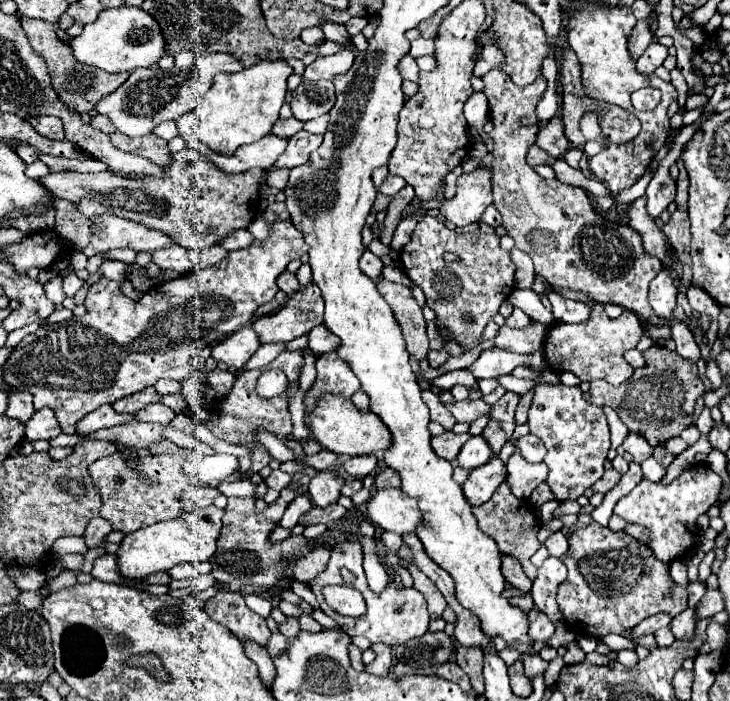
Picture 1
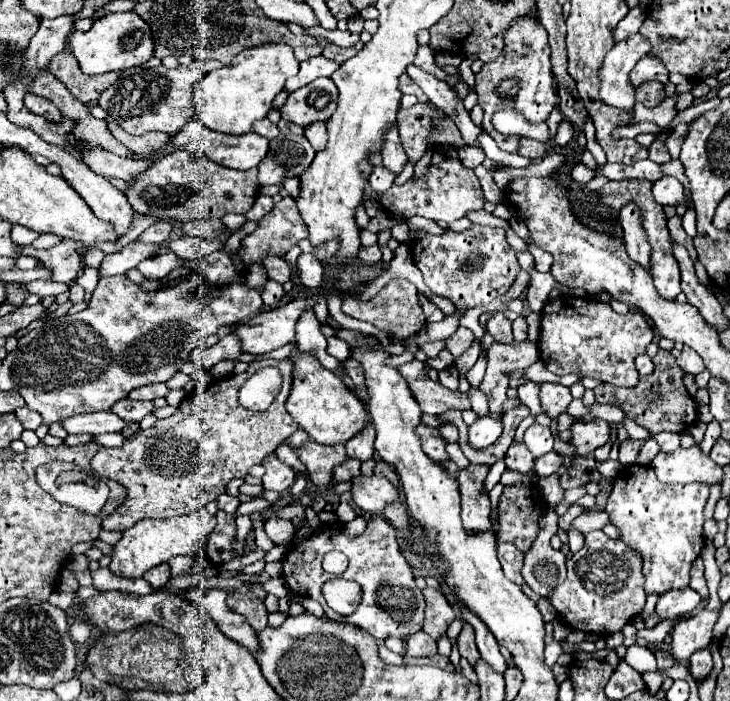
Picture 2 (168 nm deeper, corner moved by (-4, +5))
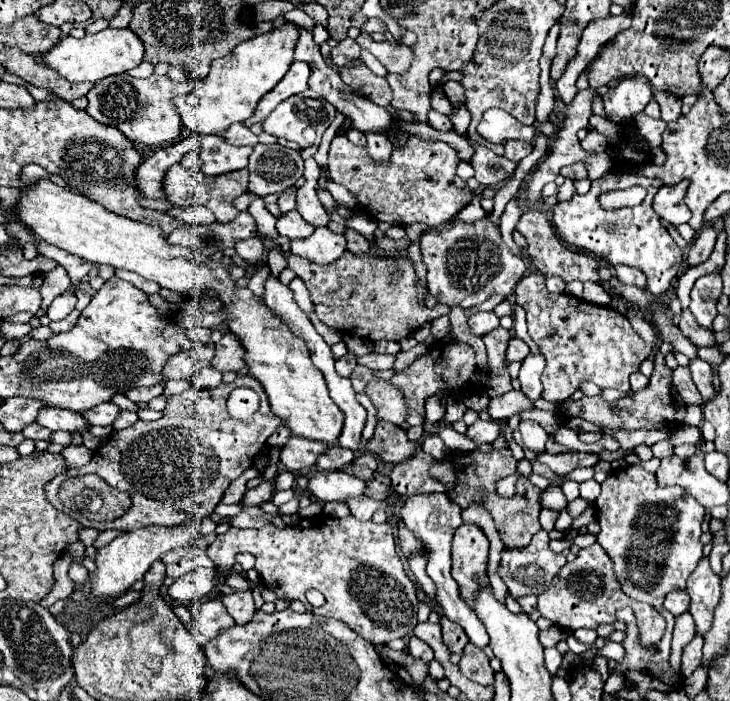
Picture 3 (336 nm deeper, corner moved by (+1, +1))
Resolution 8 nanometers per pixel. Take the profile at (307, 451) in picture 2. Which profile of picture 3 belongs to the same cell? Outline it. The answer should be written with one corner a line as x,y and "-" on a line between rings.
291,436
289,442
281,448
281,464
287,470
311,470
317,464
317,458
325,454
331,446
325,442
307,440
301,436

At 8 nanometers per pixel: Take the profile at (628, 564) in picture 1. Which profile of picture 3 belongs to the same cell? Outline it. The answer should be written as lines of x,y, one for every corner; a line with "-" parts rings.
597,542
589,548
583,548
575,556
575,560
567,562
559,570
547,592
539,594
537,600
537,610
543,618
549,618
555,626
571,632
579,628
595,630
599,624
613,624
617,610
623,606
631,606
631,598
625,596
625,592
619,588
613,560
607,556
607,552
603,552

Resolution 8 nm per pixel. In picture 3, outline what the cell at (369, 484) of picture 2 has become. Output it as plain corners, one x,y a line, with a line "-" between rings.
315,472
309,480
309,494
321,502
345,502
349,496
365,496
367,482
345,472

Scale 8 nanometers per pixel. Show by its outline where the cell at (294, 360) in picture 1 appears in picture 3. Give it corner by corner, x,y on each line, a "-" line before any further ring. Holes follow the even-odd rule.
245,374
231,384
221,384
217,388
189,388
183,394
171,396
163,418
155,422
137,420
133,426
113,432
109,442
93,454
89,464
71,468
67,474
97,474
105,482
111,482
111,486
131,494
133,506
125,512
125,516
113,522
93,521
87,527
97,528
101,532
127,532
145,524
175,526
189,518
209,516
219,504
229,482
239,478
253,464
267,438
281,424
283,422
269,406
263,384
251,374
-
237,386
255,388
261,396
259,412
255,412
251,420
233,420
227,414
225,402

